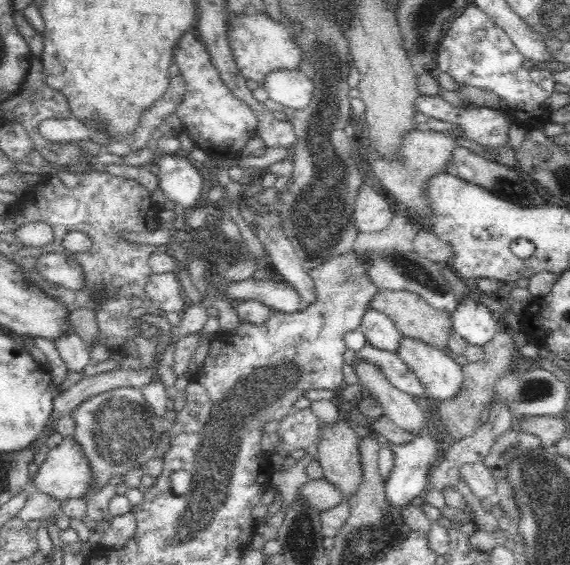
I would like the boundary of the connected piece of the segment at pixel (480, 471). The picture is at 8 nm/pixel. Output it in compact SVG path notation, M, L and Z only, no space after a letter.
M482 460L471 464L463 464L459 470L459 474L467 481L473 496L477 500L491 500L492 503L496 502L497 480L495 480L493 473L489 471L489 467Z

